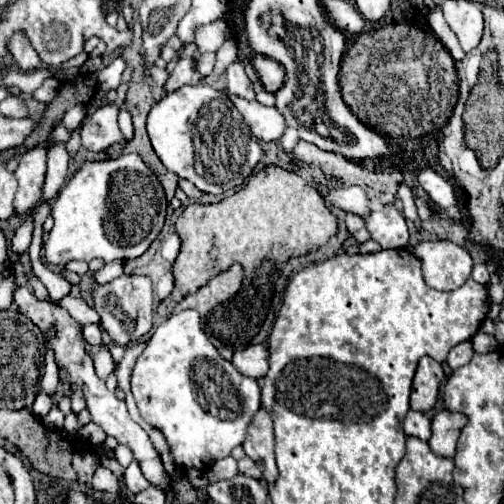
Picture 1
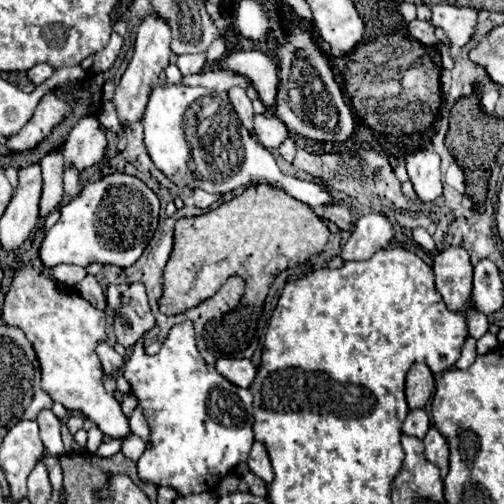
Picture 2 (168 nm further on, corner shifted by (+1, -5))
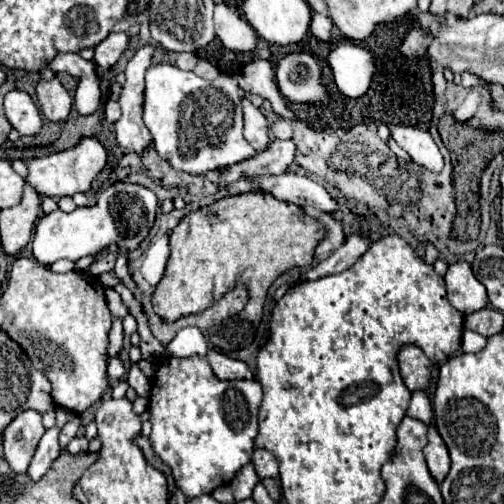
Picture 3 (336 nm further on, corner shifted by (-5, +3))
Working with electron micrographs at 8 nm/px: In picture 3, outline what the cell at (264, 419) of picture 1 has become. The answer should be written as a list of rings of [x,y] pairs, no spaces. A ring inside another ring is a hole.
[[[255,450],[253,452],[253,466],[259,474],[259,478],[277,478],[279,470],[277,470],[277,460],[271,452],[267,450]]]

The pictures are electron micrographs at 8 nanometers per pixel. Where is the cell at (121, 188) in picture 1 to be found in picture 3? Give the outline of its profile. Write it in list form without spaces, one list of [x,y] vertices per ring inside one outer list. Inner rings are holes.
[[[115,182],[97,192],[97,202],[89,208],[75,208],[73,212],[55,210],[45,214],[35,226],[35,238],[31,242],[33,258],[45,266],[67,258],[77,262],[83,256],[97,256],[101,250],[115,244],[125,252],[133,252],[147,238],[159,200],[155,192],[131,182]]]

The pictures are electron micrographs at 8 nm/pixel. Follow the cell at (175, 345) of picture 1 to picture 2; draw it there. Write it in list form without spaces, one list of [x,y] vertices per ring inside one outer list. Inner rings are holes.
[[[183,322],[183,324],[173,326],[171,332],[169,332],[169,336],[167,336],[165,342],[163,342],[159,354],[155,354],[155,356],[147,356],[145,350],[143,350],[143,346],[141,346],[141,344],[135,344],[131,358],[129,358],[127,364],[123,366],[123,376],[131,382],[133,394],[135,394],[135,398],[139,400],[139,404],[143,406],[143,412],[145,412],[147,422],[149,422],[149,428],[151,428],[151,434],[149,434],[151,444],[149,444],[149,448],[143,452],[141,460],[137,462],[139,476],[141,476],[143,480],[155,482],[155,484],[159,484],[159,486],[171,486],[171,488],[175,488],[181,496],[187,496],[187,494],[201,494],[201,492],[211,492],[227,474],[231,474],[231,470],[233,470],[239,462],[245,462],[245,460],[247,460],[249,450],[251,450],[251,446],[253,446],[253,406],[251,406],[253,396],[251,396],[251,392],[249,392],[247,388],[237,388],[235,384],[229,384],[229,380],[225,380],[213,366],[209,366],[209,364],[199,356],[199,350],[197,350],[197,346],[195,346],[195,330],[193,330],[193,324]]]

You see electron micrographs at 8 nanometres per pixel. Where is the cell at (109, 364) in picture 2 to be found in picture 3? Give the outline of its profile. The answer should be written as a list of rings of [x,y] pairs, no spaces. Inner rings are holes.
[[[119,356],[111,358],[111,360],[109,360],[109,376],[111,376],[111,378],[123,378],[125,374],[127,374],[125,362],[123,362]]]

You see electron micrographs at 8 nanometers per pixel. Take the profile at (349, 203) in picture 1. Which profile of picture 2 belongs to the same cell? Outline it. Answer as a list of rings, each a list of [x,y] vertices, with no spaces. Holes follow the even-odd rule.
[[[183,84],[155,86],[141,122],[145,128],[145,146],[153,164],[177,186],[225,194],[247,184],[271,184],[311,208],[335,202],[333,196],[317,182],[305,182],[279,170],[269,150],[241,124],[227,92]]]

